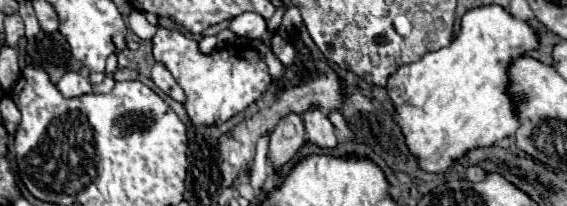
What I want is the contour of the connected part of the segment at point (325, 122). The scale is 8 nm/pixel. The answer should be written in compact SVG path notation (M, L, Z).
M320 110L304 112L304 128L310 142L316 144L318 148L336 148L338 140L334 134L334 126L324 112Z

